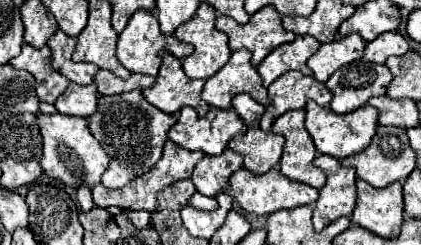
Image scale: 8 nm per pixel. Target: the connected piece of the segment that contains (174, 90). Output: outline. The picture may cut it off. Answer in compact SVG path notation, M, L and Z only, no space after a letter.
M164 52L156 84L152 88L146 88L142 94L158 110L166 114L176 114L184 106L198 108L202 88L204 80L188 78L180 66L180 60Z

